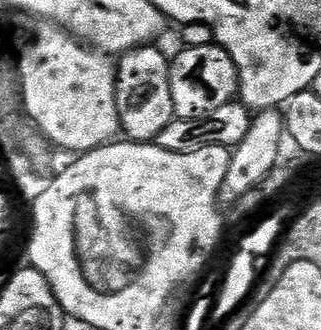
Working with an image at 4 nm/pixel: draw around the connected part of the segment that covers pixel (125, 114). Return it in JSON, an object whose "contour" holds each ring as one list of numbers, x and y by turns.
{"contour":[[150,45,139,47,120,56,117,63,116,97,117,108,121,114,121,130,126,140,135,143,151,143,156,141,159,133,171,125,175,118,175,101,171,101,170,66,169,57,165,57,158,46]]}

